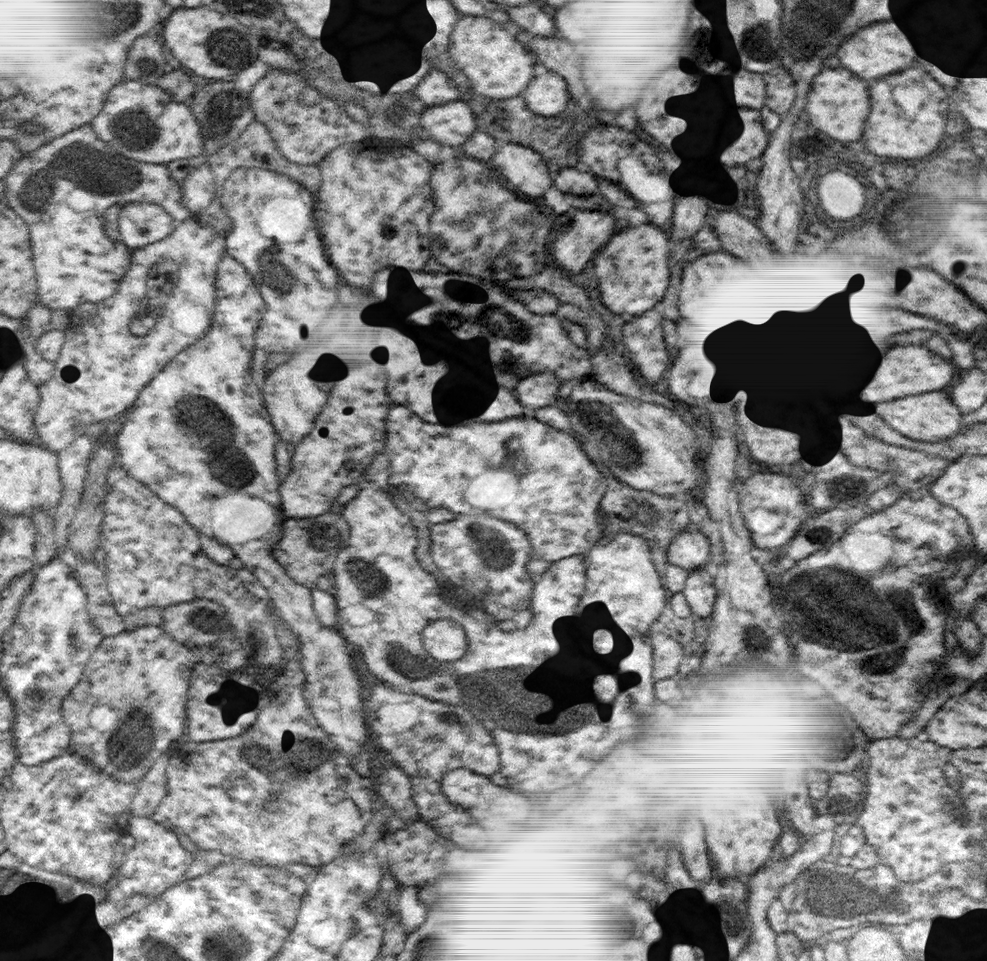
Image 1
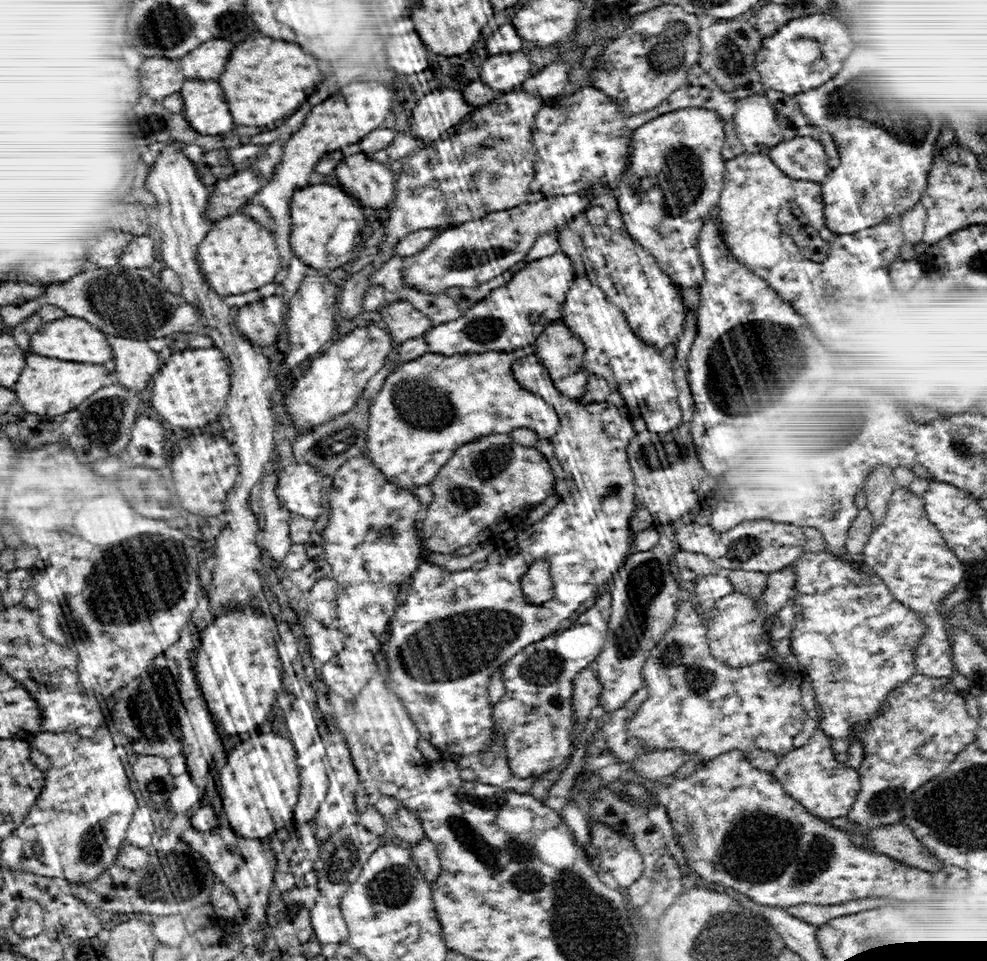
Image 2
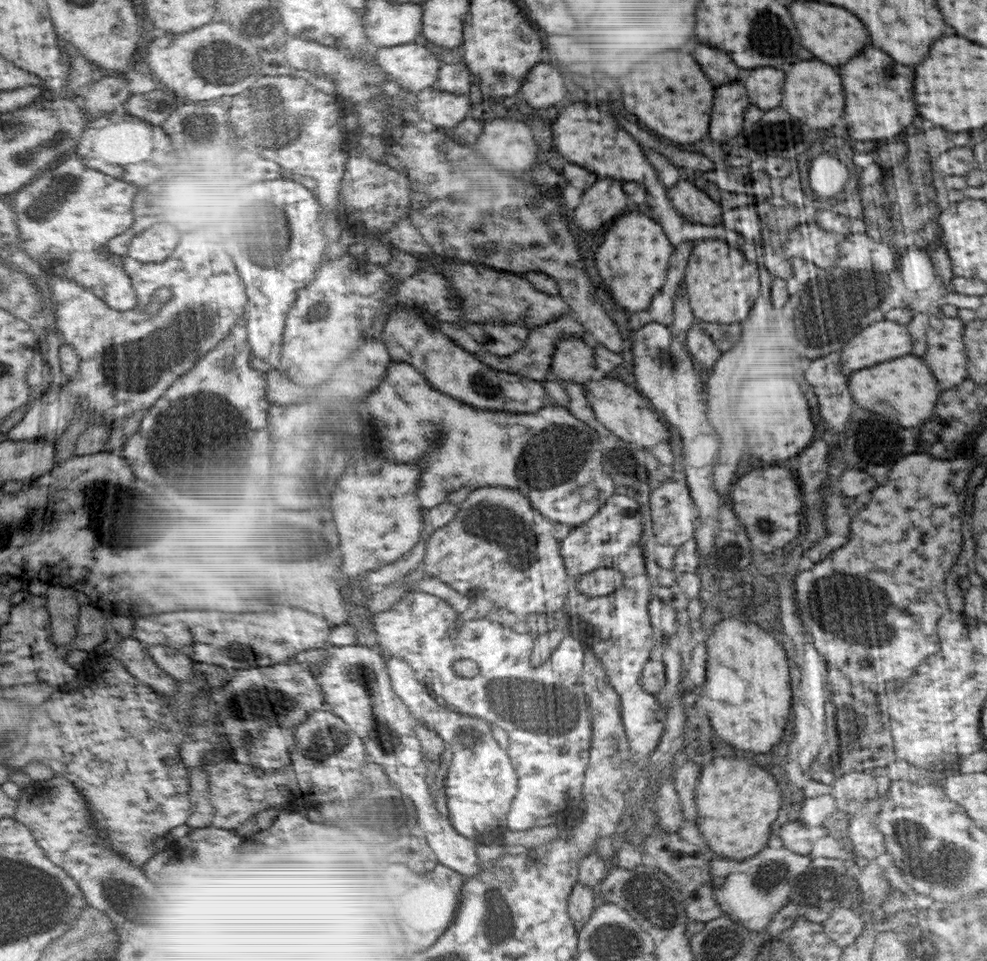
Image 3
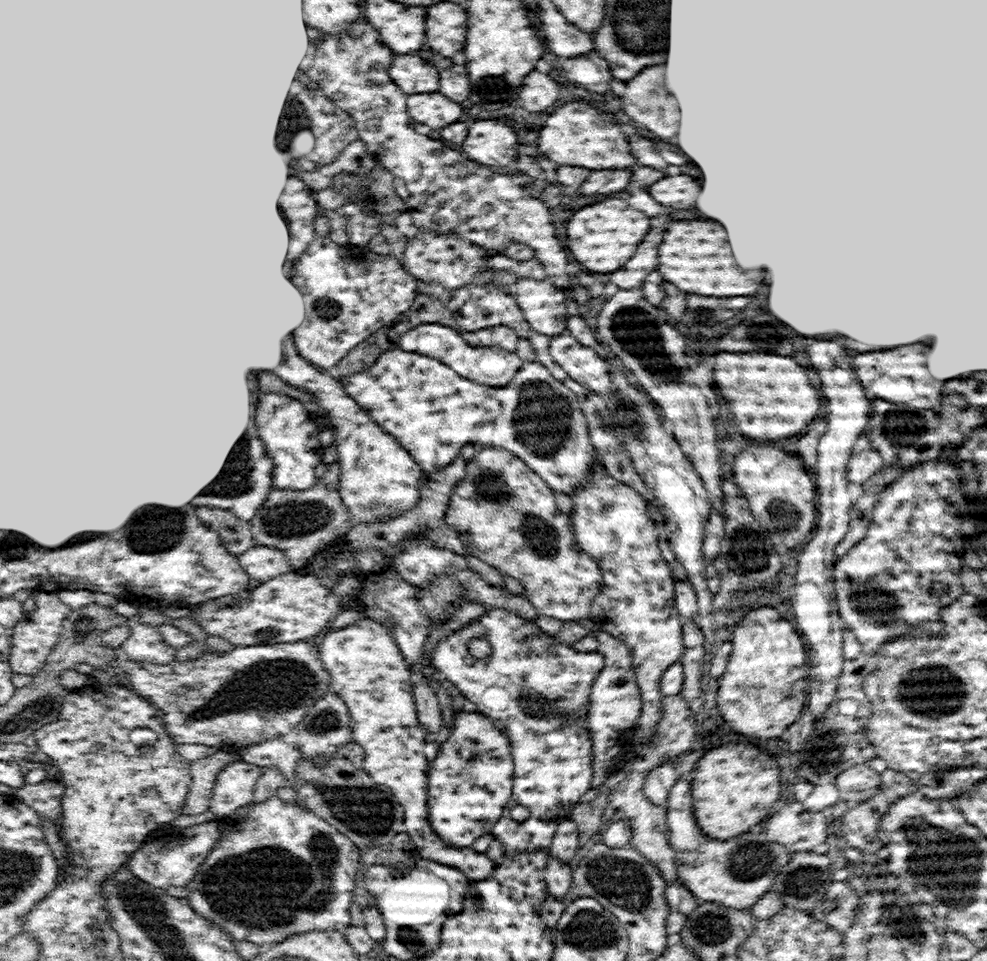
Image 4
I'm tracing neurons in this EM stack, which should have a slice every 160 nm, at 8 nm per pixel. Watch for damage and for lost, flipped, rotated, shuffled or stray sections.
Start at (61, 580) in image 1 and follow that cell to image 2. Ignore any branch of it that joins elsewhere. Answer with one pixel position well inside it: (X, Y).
(906, 551)

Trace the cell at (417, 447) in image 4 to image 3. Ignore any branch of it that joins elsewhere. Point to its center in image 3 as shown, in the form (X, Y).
(552, 457)

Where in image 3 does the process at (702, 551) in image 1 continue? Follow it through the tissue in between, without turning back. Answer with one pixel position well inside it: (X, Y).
(674, 518)

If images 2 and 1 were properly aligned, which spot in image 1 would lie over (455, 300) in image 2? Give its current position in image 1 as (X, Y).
(503, 364)

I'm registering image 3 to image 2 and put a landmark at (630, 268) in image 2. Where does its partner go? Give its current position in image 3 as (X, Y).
(320, 320)

